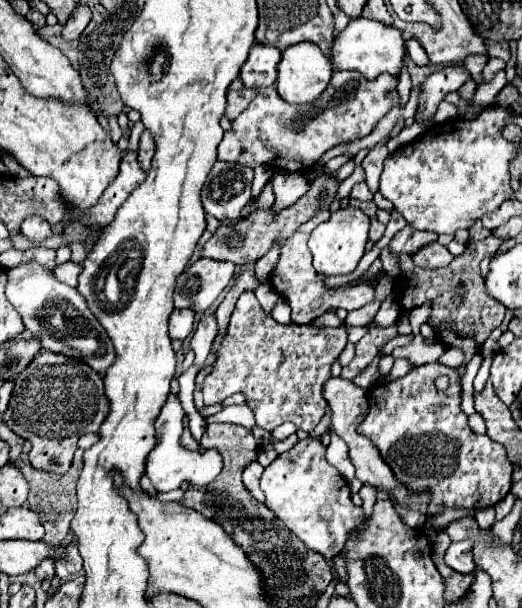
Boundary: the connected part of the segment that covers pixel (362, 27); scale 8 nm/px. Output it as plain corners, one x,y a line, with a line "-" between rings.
353,17
349,19
349,25
337,33
331,45
331,63
335,71
341,69
355,69
363,73
363,77
371,79
377,77
379,73
391,73
399,75
401,69
401,59
405,55
405,39
403,33
395,27
389,27
381,21
367,19
367,17

